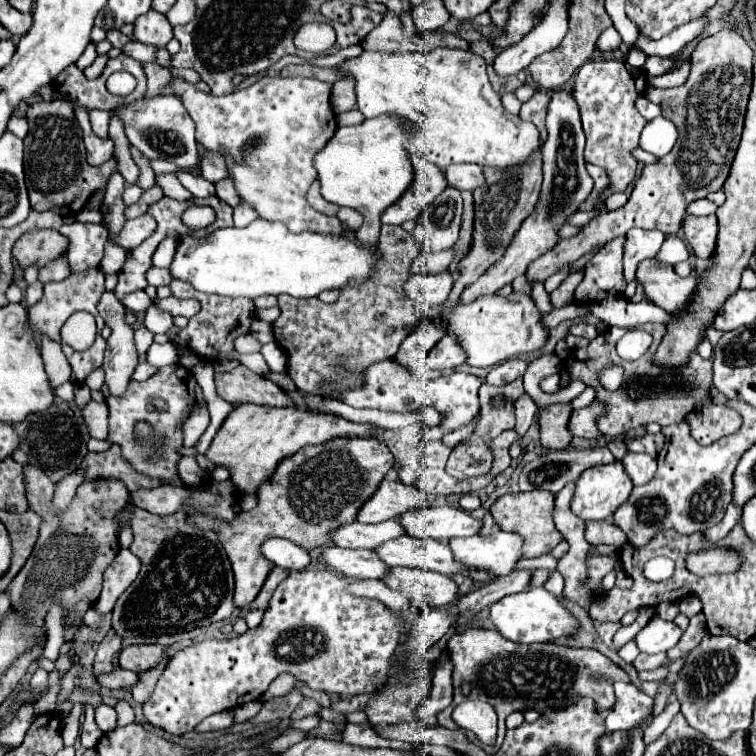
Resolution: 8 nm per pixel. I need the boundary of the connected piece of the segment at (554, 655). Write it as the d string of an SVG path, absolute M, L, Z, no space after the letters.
M467 629L455 637L449 639L447 643L447 649L449 649L449 657L451 657L451 663L453 663L453 703L441 711L437 715L437 723L443 725L443 727L457 727L451 719L451 711L463 703L467 697L461 695L461 683L463 681L471 681L471 699L477 699L477 701L487 701L495 707L497 711L497 717L499 717L499 733L497 733L497 743L495 743L495 751L497 747L501 747L503 743L503 737L505 737L505 719L509 713L513 711L527 711L527 709L535 709L539 711L541 715L547 715L551 711L559 711L563 707L567 707L569 703L581 699L581 697L593 697L595 703L597 703L597 709L605 715L613 709L613 703L615 703L615 693L613 693L613 687L607 685L607 683L595 683L591 681L591 673L603 673L603 675L609 675L613 677L615 681L631 681L629 675L617 667L611 659L607 659L605 655L601 655L599 651L593 651L593 649L571 649L571 647L563 647L563 645L557 645L557 643L533 643L533 645L521 645L521 643L511 643L509 639L505 639L503 635L499 635L497 631L485 631L485 629Z

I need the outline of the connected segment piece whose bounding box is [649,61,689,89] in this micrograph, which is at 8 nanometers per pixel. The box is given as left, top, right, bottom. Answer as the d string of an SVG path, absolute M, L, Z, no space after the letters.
M683 61L683 63L679 63L675 69L671 69L671 71L663 73L663 75L651 77L649 81L651 81L651 85L653 85L653 87L667 89L667 87L677 87L677 85L681 85L681 83L687 79L687 75L689 75L689 63L687 63L687 61Z

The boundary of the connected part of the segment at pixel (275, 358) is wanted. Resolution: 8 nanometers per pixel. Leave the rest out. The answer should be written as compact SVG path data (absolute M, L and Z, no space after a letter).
M267 343L263 349L261 349L267 365L271 371L277 371L277 373L287 373L287 355L285 351L277 345L277 343Z

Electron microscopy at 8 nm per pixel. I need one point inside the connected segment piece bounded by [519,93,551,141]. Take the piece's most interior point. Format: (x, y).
(535, 109)

